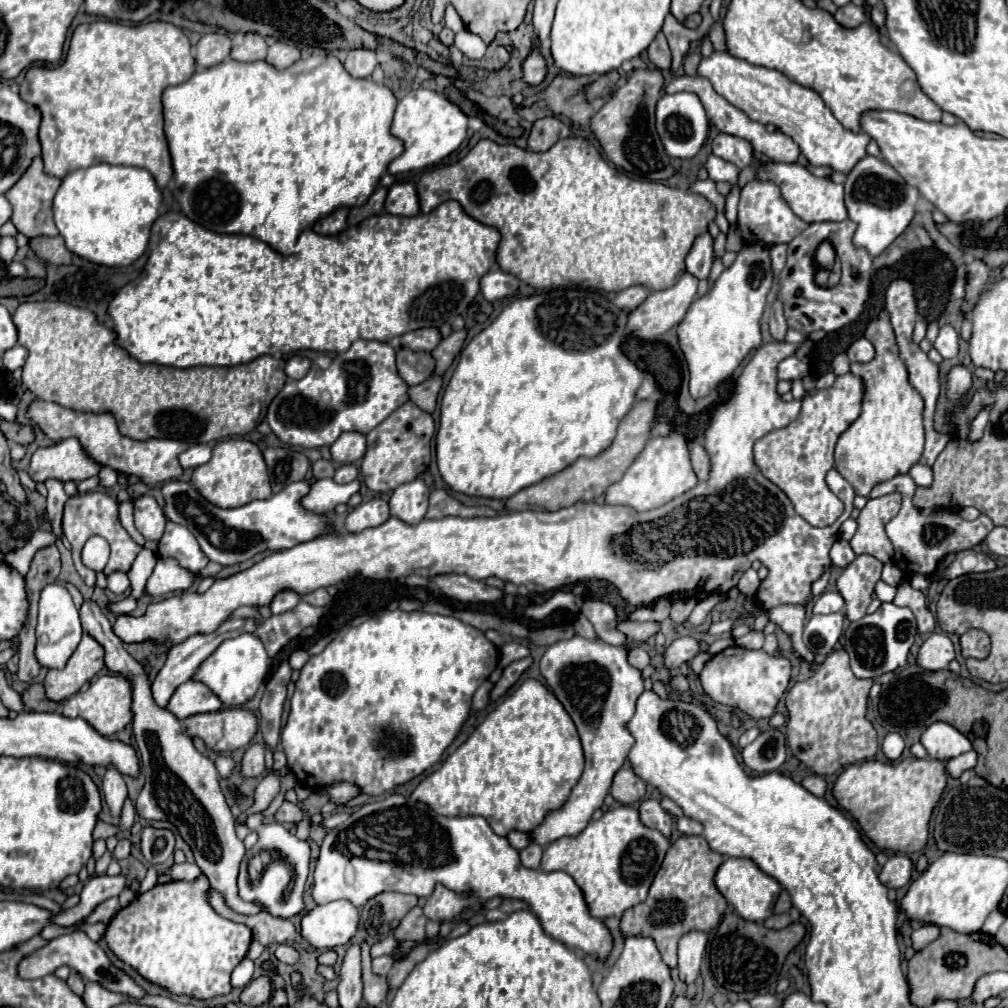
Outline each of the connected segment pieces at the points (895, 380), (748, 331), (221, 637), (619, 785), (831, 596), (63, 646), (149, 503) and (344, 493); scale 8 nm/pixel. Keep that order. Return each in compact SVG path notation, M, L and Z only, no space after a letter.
M882 311L878 315L878 319L868 323L868 327L864 331L864 337L874 345L876 357L872 361L868 361L868 363L854 363L854 373L864 381L866 391L864 391L860 417L838 439L838 445L836 445L836 469L854 487L854 491L858 495L868 497L870 489L876 483L888 481L888 479L896 477L898 473L908 473L910 467L914 463L918 463L918 459L920 459L920 455L924 451L924 425L922 425L924 399L908 381L908 369L906 369L904 361L900 359L888 311Z
M744 245L734 263L722 271L712 289L696 299L682 323L678 325L678 339L688 359L690 395L694 399L712 393L724 379L728 379L744 357L762 343L760 317L766 307L766 297L772 289L774 273L766 245Z
M226 619L216 631L206 633L206 635L202 635L202 633L190 635L190 637L184 639L180 645L174 645L174 647L168 651L166 663L162 665L162 669L158 671L158 675L156 675L156 679L154 679L154 683L152 683L152 697L154 697L154 701L156 701L160 707L166 707L168 701L170 701L170 697L172 697L172 693L176 691L176 687L182 685L182 683L186 683L188 679L192 679L192 675L198 671L198 667L202 665L202 661L206 661L206 659L220 647L222 641L234 639L234 637L238 637L238 635L242 635L242 633L254 633L256 629L258 629L258 621L256 621L256 619Z
M622 767L612 781L612 789L610 795L622 803L622 805L632 805L636 801L640 801L646 793L646 783L634 775L634 771L630 767Z
M826 591L814 601L814 613L836 613L836 611L844 611L844 599L838 591L832 593Z
M50 583L40 591L38 625L36 625L36 659L46 669L62 669L83 635L80 615L68 589L60 583Z
M144 495L134 501L134 521L146 541L160 541L166 527L166 515L154 497Z
M320 479L310 487L302 505L316 513L330 513L336 505L348 503L348 499L360 491L360 481L338 485L332 479Z

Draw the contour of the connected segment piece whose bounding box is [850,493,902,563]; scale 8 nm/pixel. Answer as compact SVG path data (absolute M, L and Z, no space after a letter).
M900 493L882 495L868 499L866 507L858 515L858 531L852 537L850 545L856 555L874 555L882 563L892 561L892 543L886 537L886 523L900 511L902 497Z

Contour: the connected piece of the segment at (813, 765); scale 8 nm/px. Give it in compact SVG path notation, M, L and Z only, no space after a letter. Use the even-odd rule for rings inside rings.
M780 605L770 611L770 621L778 623L784 631L788 629L794 649L812 667L812 677L792 685L786 693L788 707L788 747L792 755L808 765L816 775L832 775L838 769L874 759L878 751L878 737L872 723L866 719L868 691L871 679L856 679L848 665L848 655L844 649L836 649L824 663L814 663L814 653L802 643L802 625L806 617L806 605ZM792 625L792 627L790 627ZM830 661L830 667L828 667Z

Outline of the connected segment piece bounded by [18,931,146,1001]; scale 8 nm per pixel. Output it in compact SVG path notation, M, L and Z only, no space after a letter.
M76 931L76 933L70 933L70 935L62 935L62 937L52 939L46 947L42 947L36 953L32 953L30 957L26 957L20 963L18 973L20 973L22 979L38 979L38 977L44 977L44 975L54 973L62 965L68 965L70 969L74 969L76 973L80 973L86 981L100 983L104 989L108 989L112 993L122 993L122 995L126 995L126 997L130 997L134 1001L146 997L146 991L132 977L128 977L122 969L114 967L112 961L108 959L108 955L100 949L100 945L96 941L92 941L84 931Z

